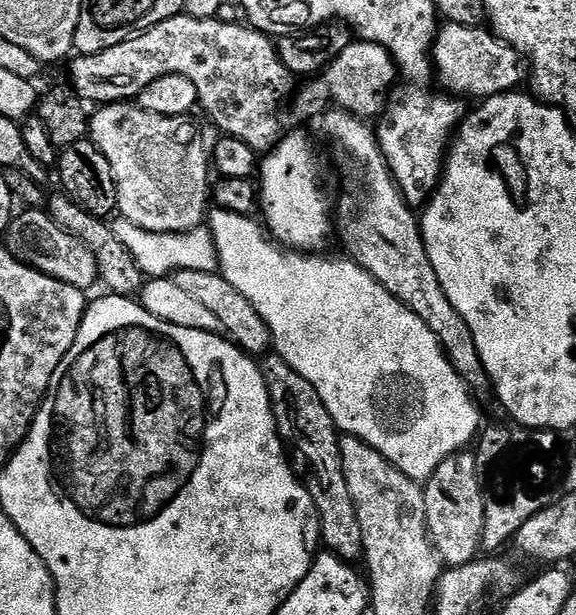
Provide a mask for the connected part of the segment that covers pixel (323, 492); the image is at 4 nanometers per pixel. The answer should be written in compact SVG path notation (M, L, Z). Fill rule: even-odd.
M265 354L262 370L272 398L276 427L280 430L280 437L296 474L300 476L301 483L316 506L320 518L320 542L345 563L359 564L364 558L362 525L358 521L354 497L350 497L350 485L346 485L340 452L341 436L336 430L336 423L330 417L326 405L322 405L318 389L314 389L314 385L310 385L306 377L294 373L294 369L290 369L290 365L286 365L286 361L279 355Z

